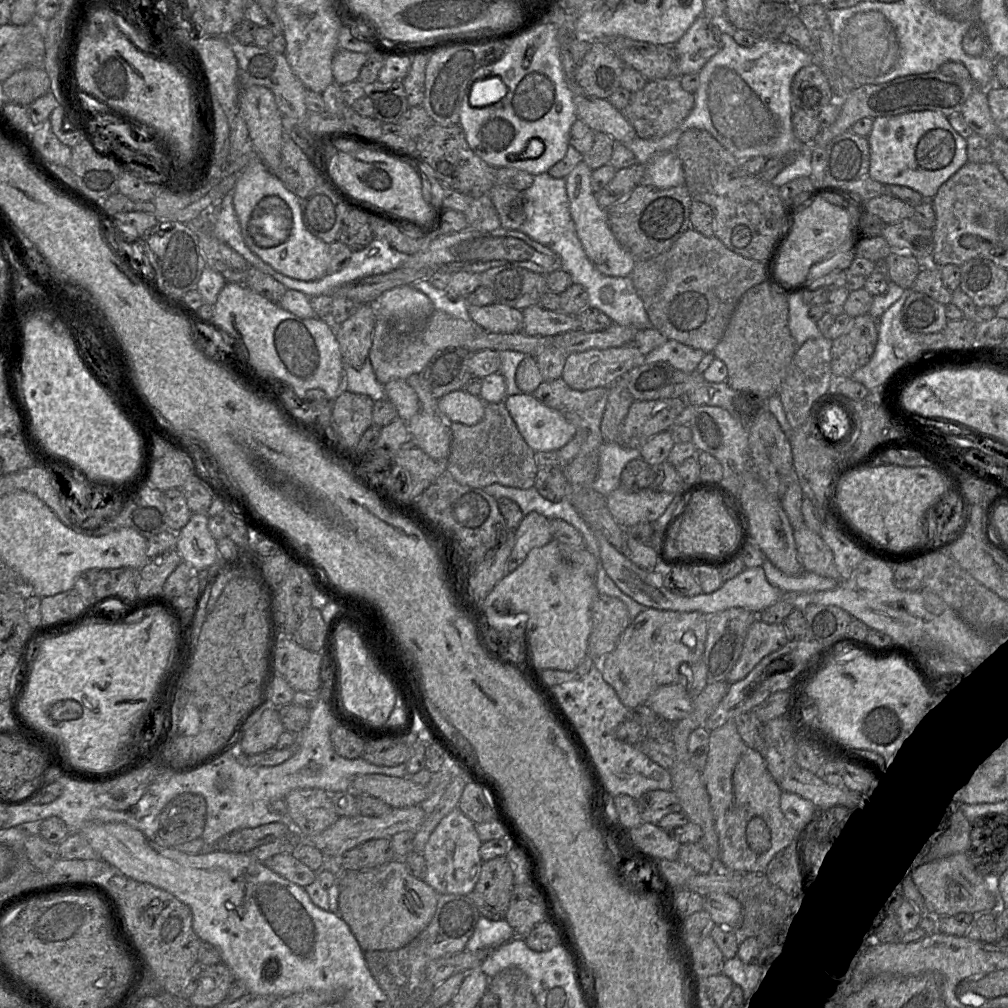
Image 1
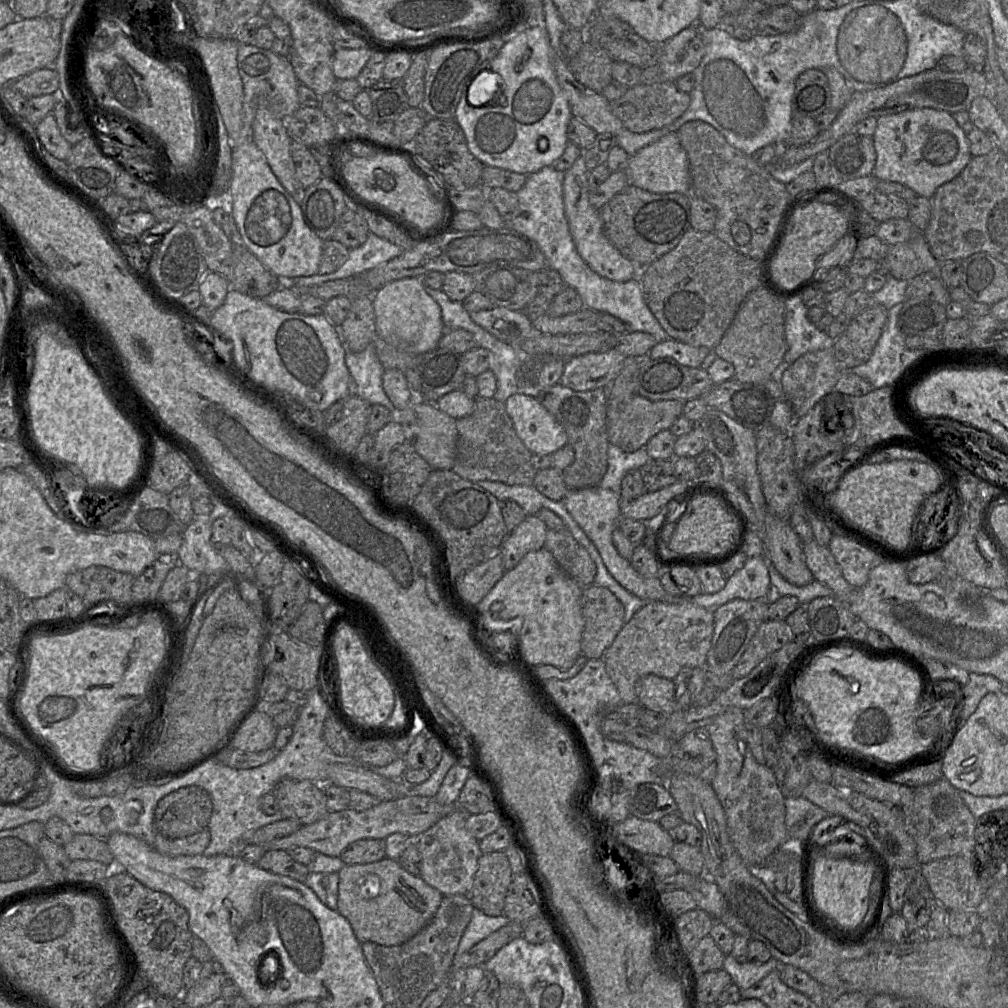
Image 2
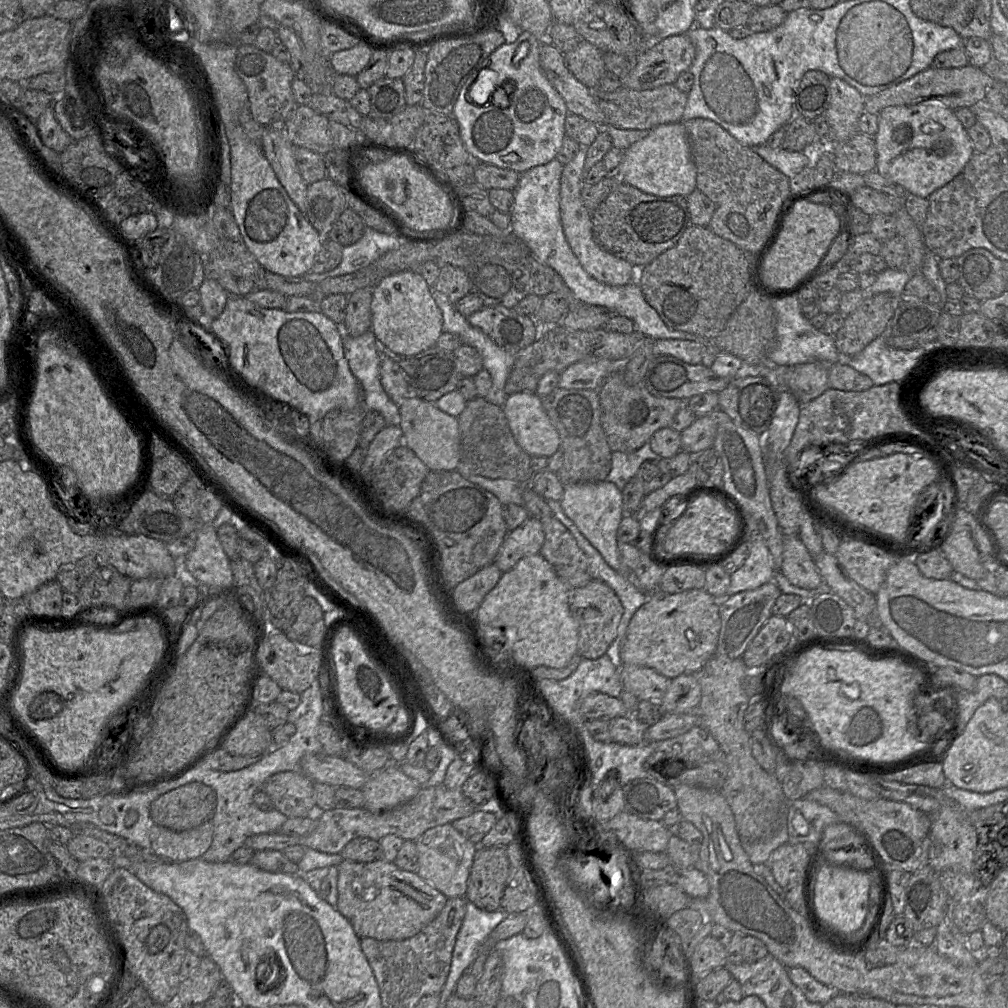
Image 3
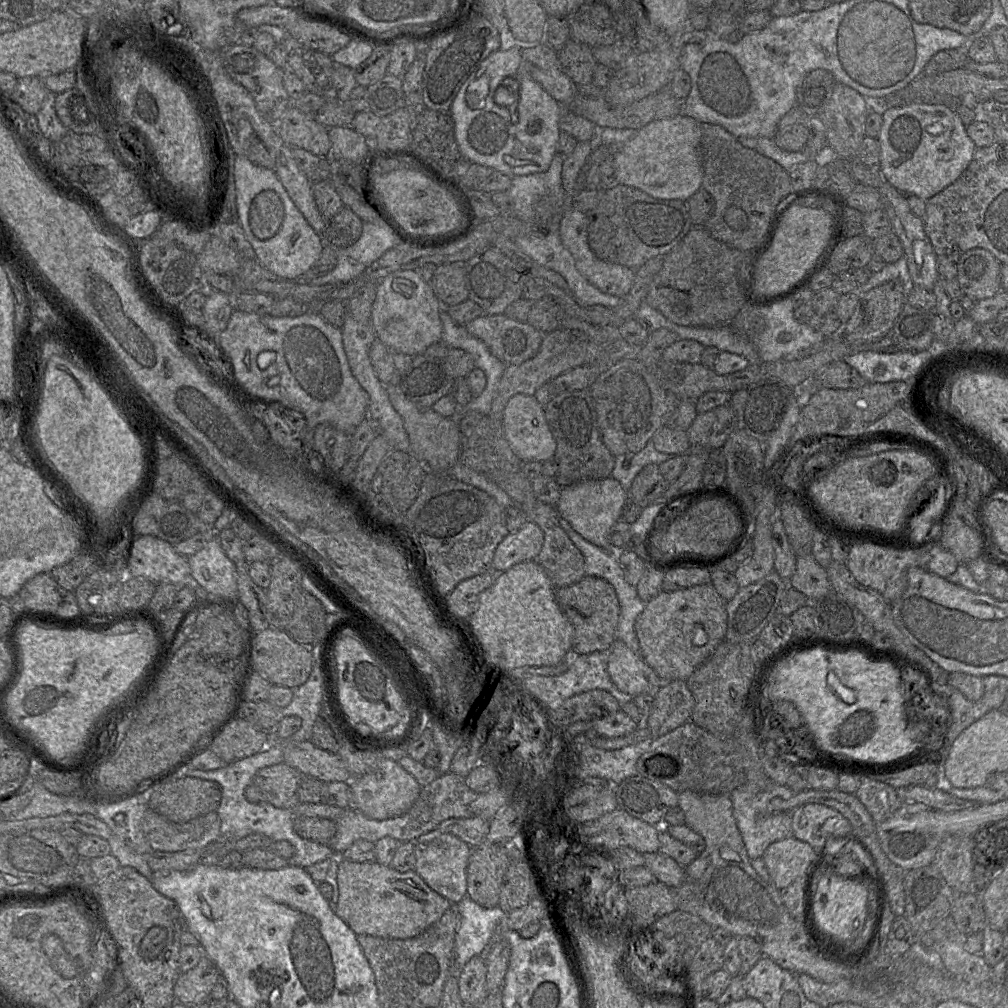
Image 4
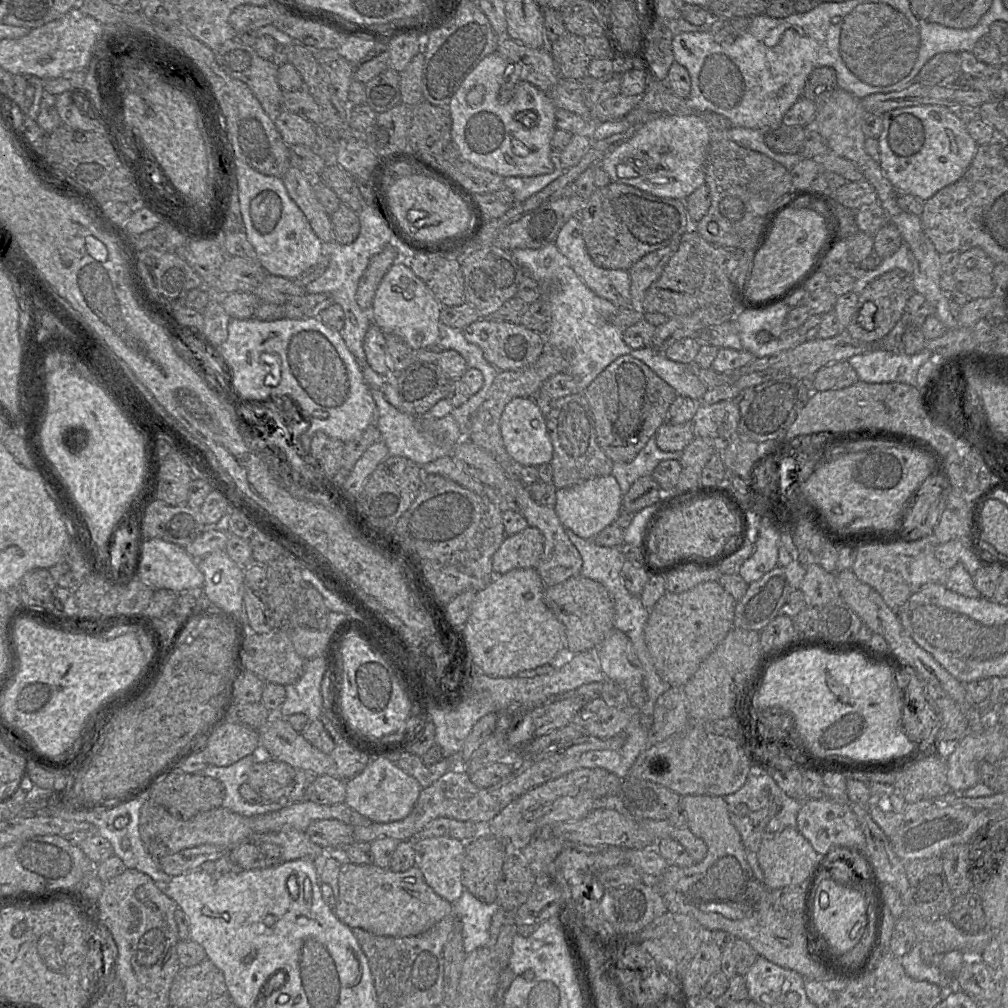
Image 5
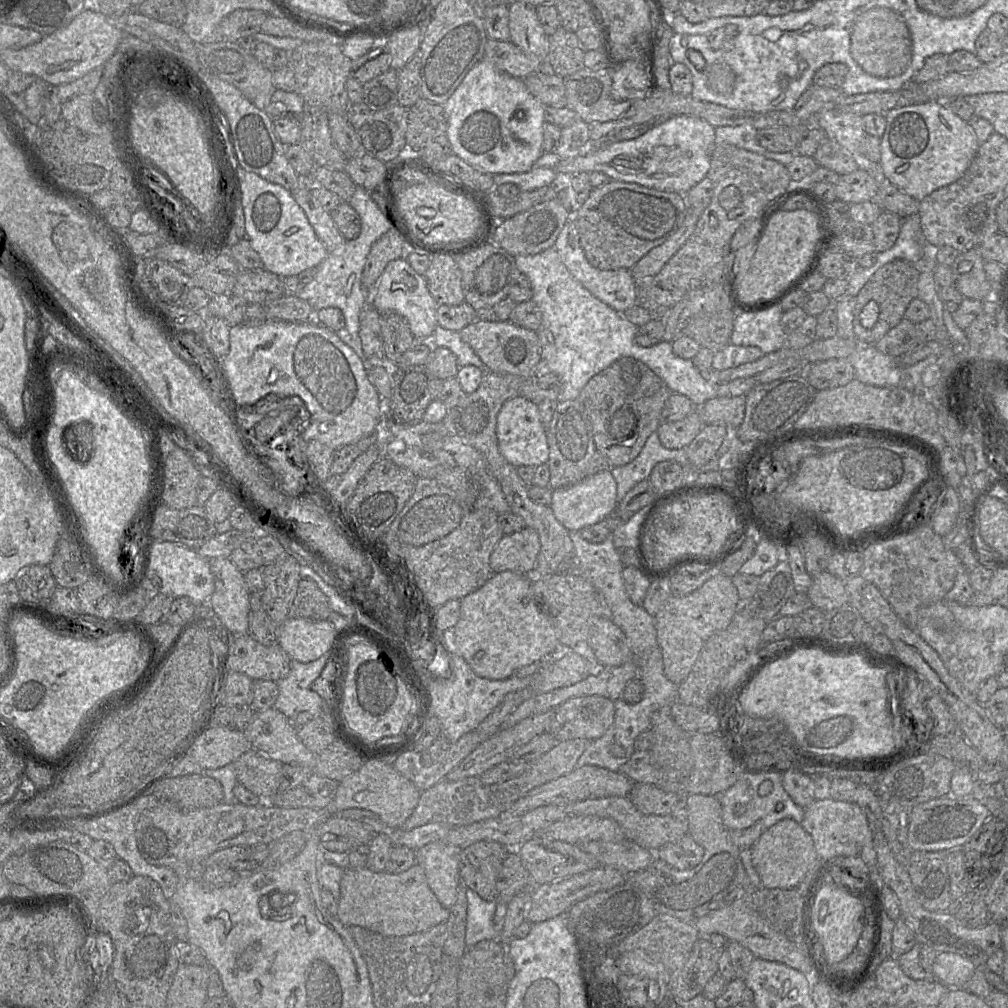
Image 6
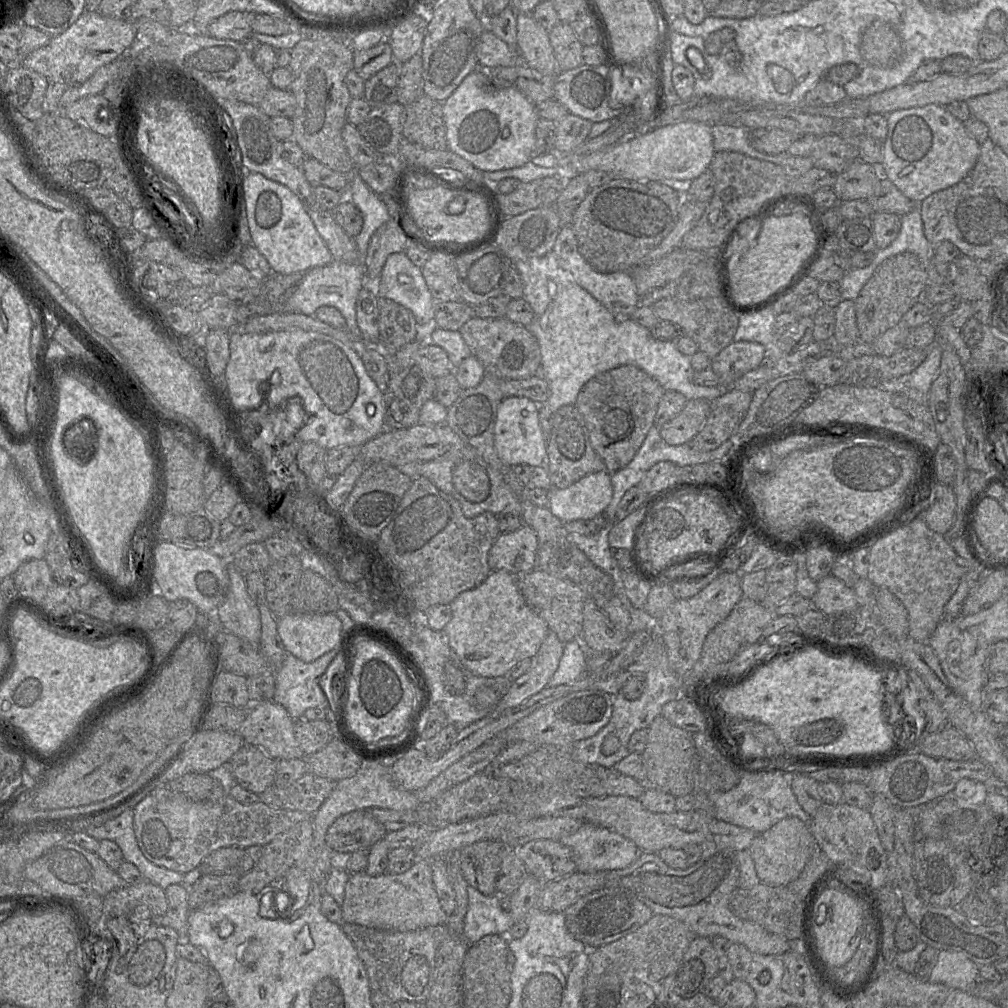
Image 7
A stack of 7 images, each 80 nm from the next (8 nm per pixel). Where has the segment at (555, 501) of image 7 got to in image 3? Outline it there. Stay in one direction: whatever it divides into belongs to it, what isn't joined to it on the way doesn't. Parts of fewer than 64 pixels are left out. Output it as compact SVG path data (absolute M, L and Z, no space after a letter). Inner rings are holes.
M612 482L579 483L565 486L560 500L564 513L575 523L579 531L595 547L607 564L617 572L623 572L618 551L617 529L624 516L622 492Z

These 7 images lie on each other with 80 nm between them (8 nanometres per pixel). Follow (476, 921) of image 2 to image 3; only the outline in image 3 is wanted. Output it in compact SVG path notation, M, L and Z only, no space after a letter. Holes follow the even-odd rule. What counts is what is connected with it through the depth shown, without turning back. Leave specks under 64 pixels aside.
M467 900L466 914L456 937L450 972L439 995L440 1005L445 1005L455 993L459 979L480 954L480 945L508 914L501 908L494 912L484 911Z

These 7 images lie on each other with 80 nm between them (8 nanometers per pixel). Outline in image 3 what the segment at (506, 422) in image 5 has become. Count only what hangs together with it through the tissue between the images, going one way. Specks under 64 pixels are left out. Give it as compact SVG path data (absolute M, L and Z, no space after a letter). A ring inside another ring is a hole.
M536 392L510 394L502 408L515 441L528 455L549 458L560 448L559 433L551 423L542 405L541 397Z

